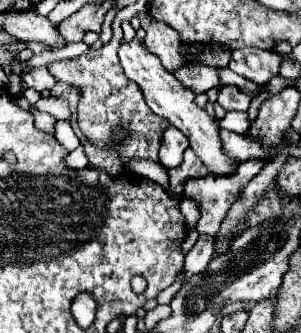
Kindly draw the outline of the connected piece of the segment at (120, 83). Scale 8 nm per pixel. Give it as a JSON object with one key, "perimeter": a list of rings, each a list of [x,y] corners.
{"perimeter":[[[113,26],[113,38],[103,44],[101,48],[93,48],[73,60],[61,60],[49,64],[49,72],[55,76],[55,80],[77,84],[83,90],[81,102],[79,102],[79,128],[81,132],[93,140],[97,146],[103,146],[109,142],[113,134],[117,134],[121,128],[129,130],[129,142],[123,142],[119,148],[121,160],[129,162],[131,158],[145,158],[145,160],[157,160],[157,152],[161,146],[161,136],[167,130],[167,120],[161,120],[161,116],[153,114],[151,108],[145,104],[145,98],[141,96],[141,90],[137,84],[133,84],[123,72],[117,56],[117,48],[123,40],[121,26]]]}

